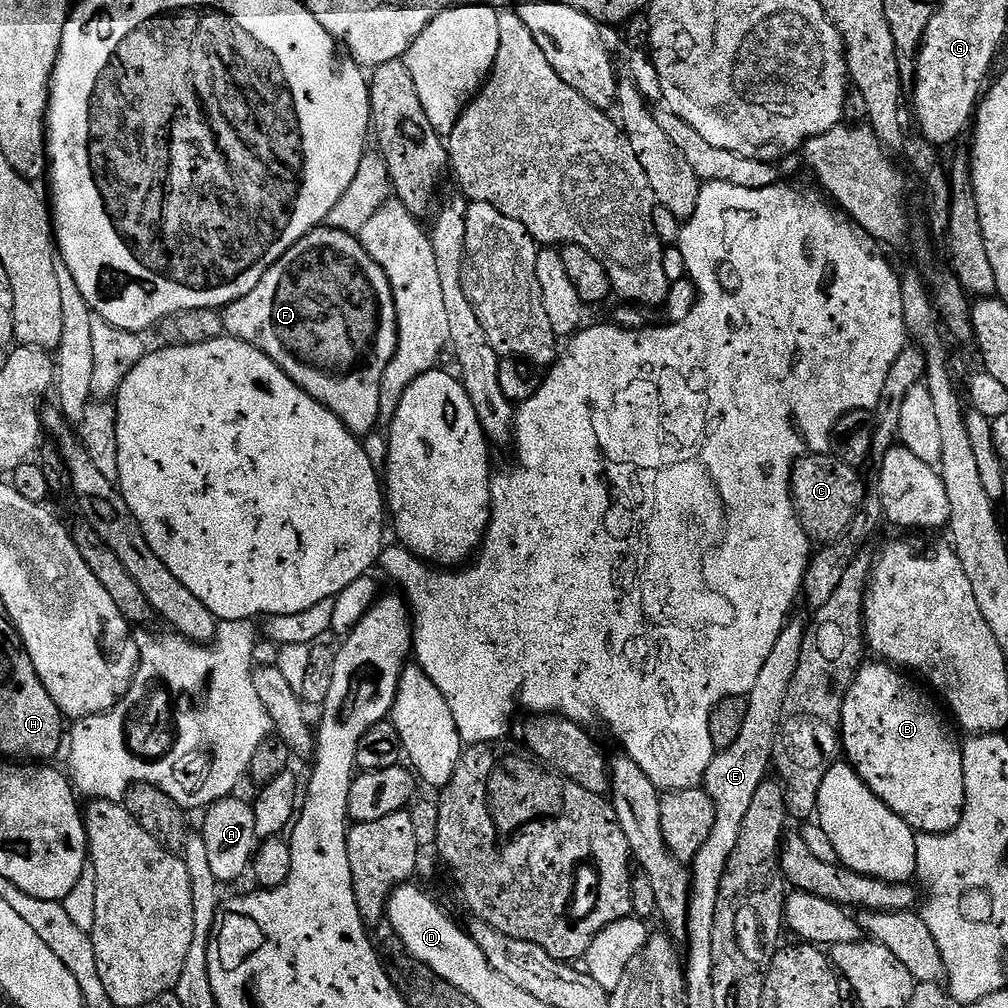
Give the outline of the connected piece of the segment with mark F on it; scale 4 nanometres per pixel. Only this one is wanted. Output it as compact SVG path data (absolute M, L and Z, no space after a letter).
M321 226L308 232L298 242L294 242L294 246L290 246L290 250L286 250L286 254L282 254L282 258L278 258L278 262L274 262L274 266L270 266L270 270L266 270L266 274L262 274L262 282L258 282L258 286L254 286L254 290L250 290L250 294L229 304L227 308L223 309L222 315L227 335L231 336L233 340L241 340L266 353L297 386L302 388L306 394L310 394L310 398L314 398L319 404L332 411L348 427L348 431L353 436L363 438L368 432L377 431L378 425L381 423L382 374L386 374L386 366L396 353L396 303L392 297L392 286L388 282L388 275L384 273L384 269L380 267L379 263L372 259L369 249L361 244L353 233L334 230L327 226Z

